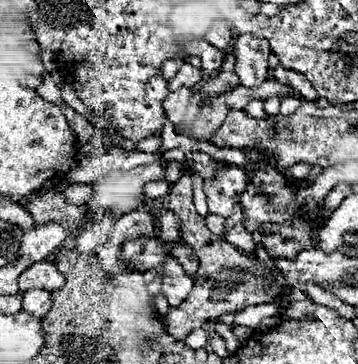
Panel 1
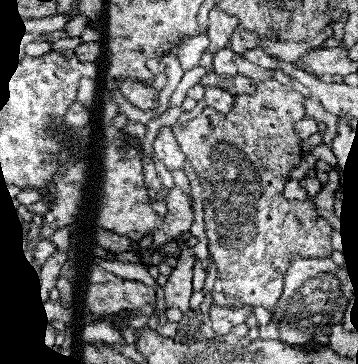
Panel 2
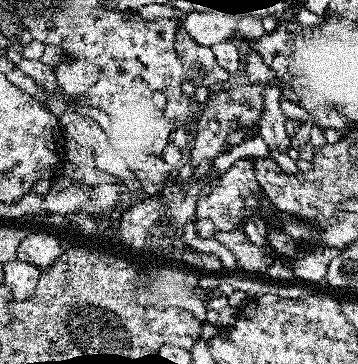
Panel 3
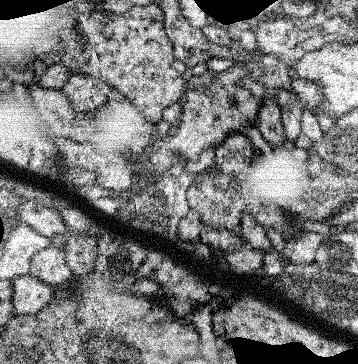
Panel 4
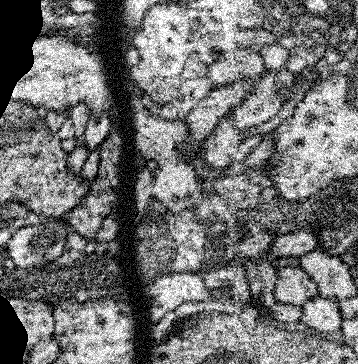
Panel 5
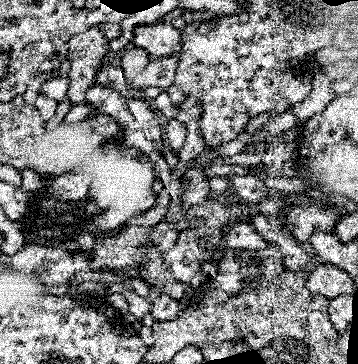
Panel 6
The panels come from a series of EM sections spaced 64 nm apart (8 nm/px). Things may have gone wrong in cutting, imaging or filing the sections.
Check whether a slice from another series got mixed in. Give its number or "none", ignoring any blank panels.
2

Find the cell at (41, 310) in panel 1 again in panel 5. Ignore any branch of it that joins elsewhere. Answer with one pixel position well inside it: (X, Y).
(321, 316)

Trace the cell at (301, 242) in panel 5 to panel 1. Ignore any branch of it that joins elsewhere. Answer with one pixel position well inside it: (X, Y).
(7, 211)

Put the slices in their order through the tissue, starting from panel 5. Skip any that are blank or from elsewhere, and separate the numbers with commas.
5, 4, 3, 6, 1

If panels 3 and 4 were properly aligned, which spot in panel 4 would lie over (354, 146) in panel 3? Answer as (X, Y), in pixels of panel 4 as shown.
(343, 131)

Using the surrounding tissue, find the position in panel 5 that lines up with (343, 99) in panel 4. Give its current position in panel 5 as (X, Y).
(31, 86)

